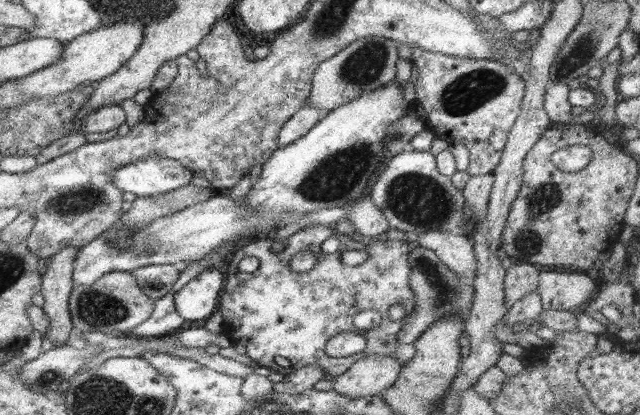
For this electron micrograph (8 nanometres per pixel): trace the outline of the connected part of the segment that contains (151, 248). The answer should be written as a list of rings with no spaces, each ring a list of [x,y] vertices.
[[[217,191],[210,199],[194,204],[185,210],[177,211],[163,218],[153,219],[153,222],[138,230],[130,232],[124,229],[124,224],[116,222],[111,228],[101,233],[99,237],[78,250],[74,258],[73,283],[75,286],[91,285],[95,280],[113,272],[131,272],[147,265],[179,264],[201,261],[219,245],[234,241],[241,233],[260,223],[260,216],[252,210],[243,196],[232,197],[228,191]]]

